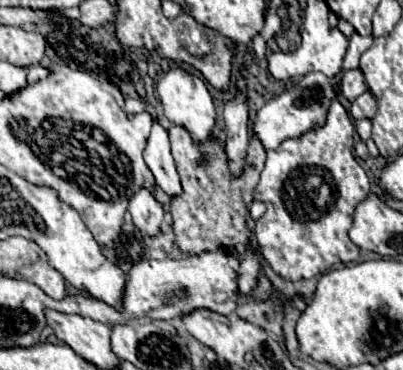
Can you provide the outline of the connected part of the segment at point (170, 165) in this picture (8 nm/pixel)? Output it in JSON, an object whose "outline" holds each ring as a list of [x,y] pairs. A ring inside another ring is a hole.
{"outline":[[[153,126],[151,136],[147,138],[147,146],[143,152],[143,158],[149,166],[149,170],[155,176],[155,182],[169,194],[181,194],[181,184],[179,184],[179,176],[175,170],[175,162],[171,156],[171,142],[169,142],[169,134],[163,126]]]}

